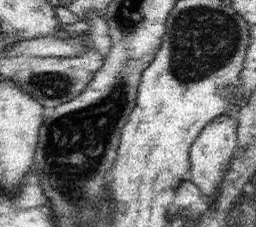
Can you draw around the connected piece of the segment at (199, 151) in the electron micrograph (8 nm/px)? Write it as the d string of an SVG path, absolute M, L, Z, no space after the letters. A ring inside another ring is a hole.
M219 115L215 119L208 122L207 126L200 132L196 141L191 145L189 156L191 164L191 180L205 192L211 194L221 178L225 176L227 168L234 159L235 152L238 148L237 136L238 122L235 116Z

